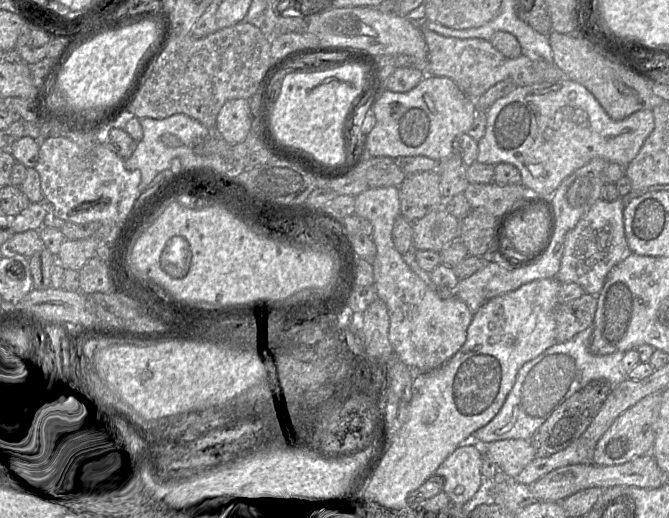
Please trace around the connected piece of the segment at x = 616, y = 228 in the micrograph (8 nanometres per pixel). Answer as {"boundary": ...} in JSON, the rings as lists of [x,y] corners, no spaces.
{"boundary":[[[620,197],[612,202],[600,198],[566,234],[560,268],[555,276],[560,284],[574,283],[581,287],[583,294],[599,294],[610,269],[632,253],[625,240],[623,210]]]}

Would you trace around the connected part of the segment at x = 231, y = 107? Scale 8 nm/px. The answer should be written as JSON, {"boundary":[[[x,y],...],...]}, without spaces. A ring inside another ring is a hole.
{"boundary":[[[232,99],[224,103],[215,123],[218,133],[227,143],[236,145],[251,134],[252,112],[248,99]]]}

